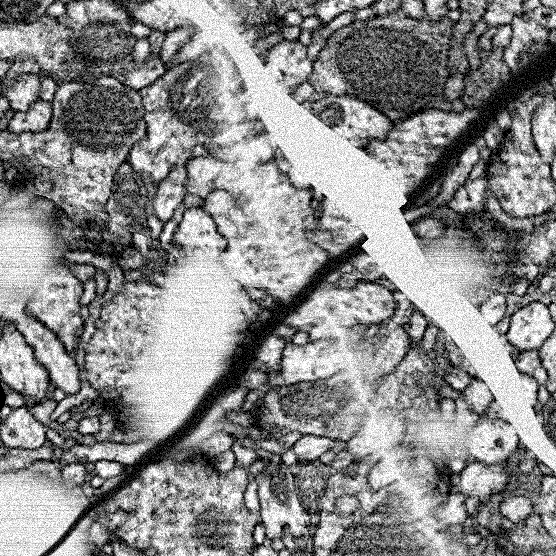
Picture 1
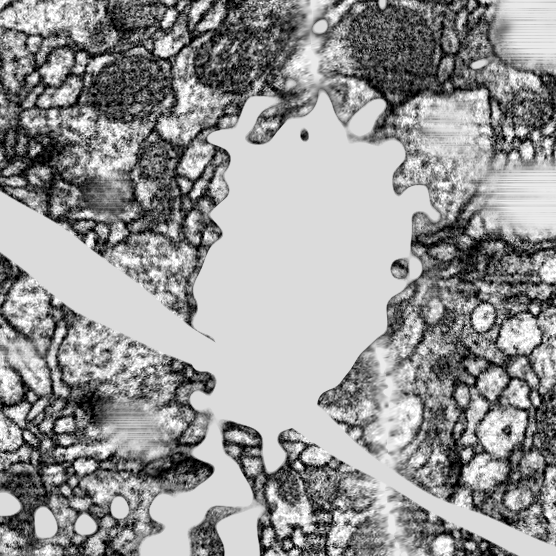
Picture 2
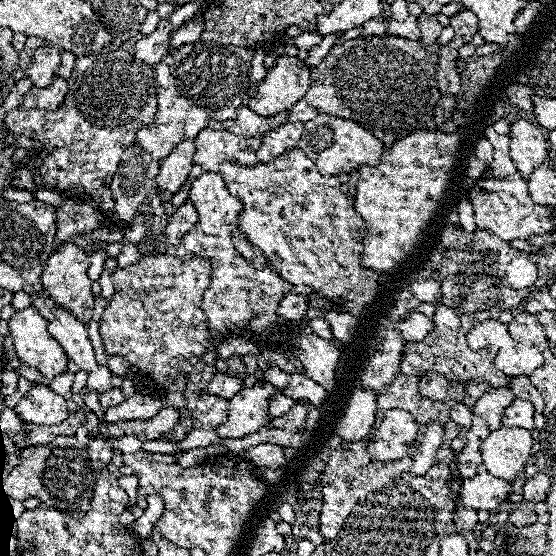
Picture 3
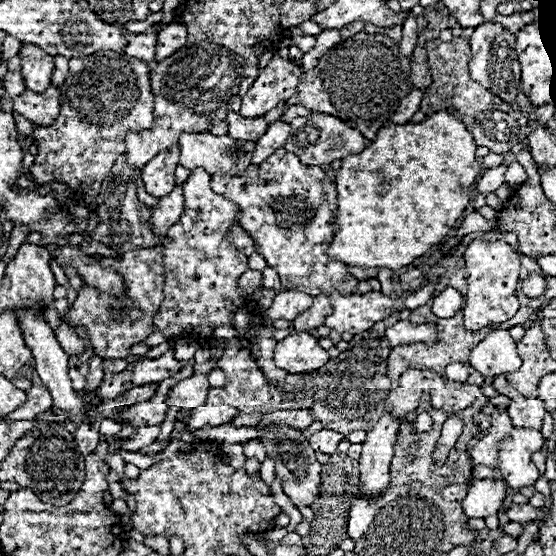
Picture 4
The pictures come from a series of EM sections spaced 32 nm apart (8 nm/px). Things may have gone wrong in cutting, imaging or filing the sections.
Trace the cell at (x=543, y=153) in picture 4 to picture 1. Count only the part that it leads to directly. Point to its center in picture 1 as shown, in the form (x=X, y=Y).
(x=548, y=135)

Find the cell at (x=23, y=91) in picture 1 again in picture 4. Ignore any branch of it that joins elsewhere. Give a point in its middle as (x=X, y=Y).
(x=37, y=68)

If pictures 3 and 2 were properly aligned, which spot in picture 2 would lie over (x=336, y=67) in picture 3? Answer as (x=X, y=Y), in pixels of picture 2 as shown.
(x=354, y=27)

